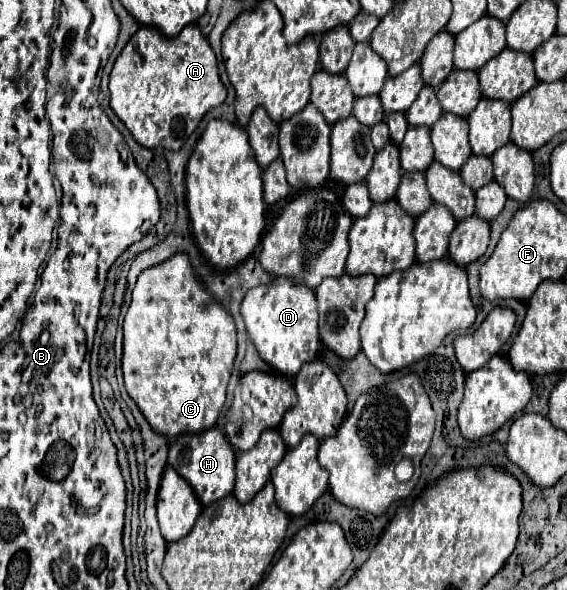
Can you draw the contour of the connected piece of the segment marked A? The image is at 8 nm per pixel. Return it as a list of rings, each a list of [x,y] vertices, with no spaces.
[[[197,24],[185,26],[175,38],[165,38],[141,26],[119,54],[111,76],[111,108],[133,138],[145,148],[179,150],[193,134],[203,114],[225,102],[227,90],[217,74],[217,58]]]

